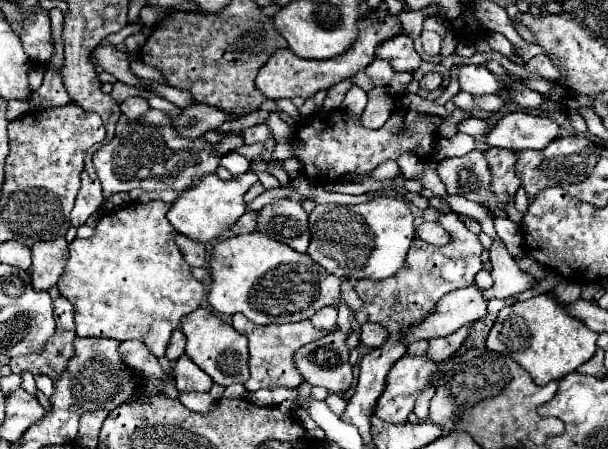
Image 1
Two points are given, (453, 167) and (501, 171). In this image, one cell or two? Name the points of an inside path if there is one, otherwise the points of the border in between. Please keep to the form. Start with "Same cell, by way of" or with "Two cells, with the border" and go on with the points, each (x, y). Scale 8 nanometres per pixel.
Two cells, with the border (483, 152), (484, 158), (486, 159), (486, 162), (488, 163), (491, 172), (491, 195), (495, 196), (496, 201), (495, 208), (489, 209)

